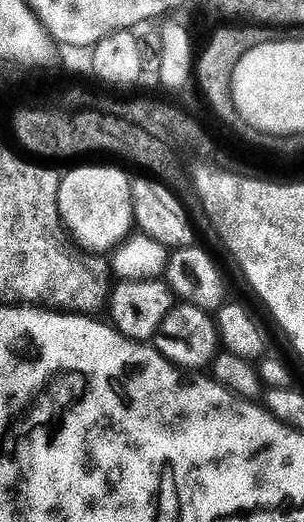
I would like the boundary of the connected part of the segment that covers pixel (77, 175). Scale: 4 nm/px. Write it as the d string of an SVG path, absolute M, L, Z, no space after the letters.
M76 167L73 171L63 172L56 205L63 230L79 250L104 257L133 234L131 184L130 175L116 167Z

